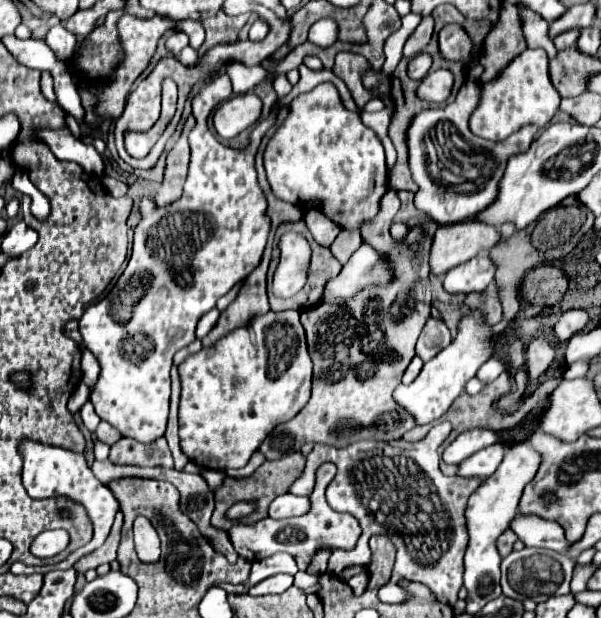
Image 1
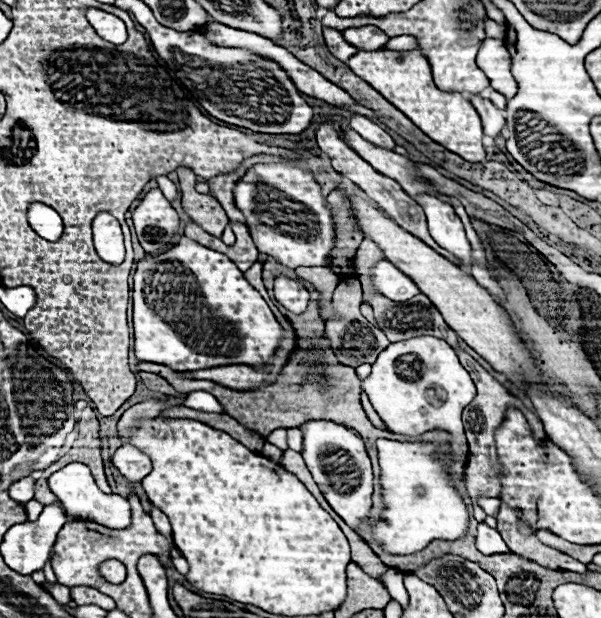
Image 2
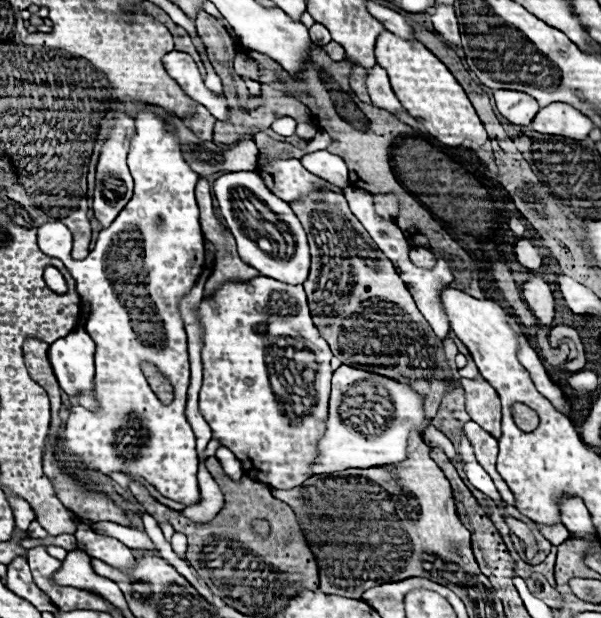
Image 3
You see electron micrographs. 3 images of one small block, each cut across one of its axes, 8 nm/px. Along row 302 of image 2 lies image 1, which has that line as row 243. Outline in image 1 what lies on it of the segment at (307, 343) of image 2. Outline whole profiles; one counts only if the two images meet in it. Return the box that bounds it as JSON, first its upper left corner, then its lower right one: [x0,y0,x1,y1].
[278,222,342,308]

